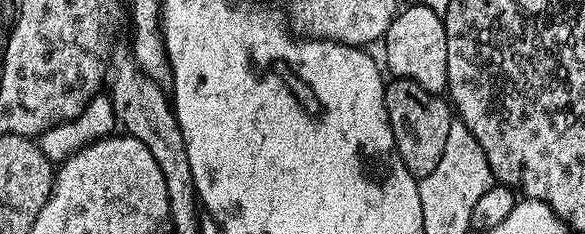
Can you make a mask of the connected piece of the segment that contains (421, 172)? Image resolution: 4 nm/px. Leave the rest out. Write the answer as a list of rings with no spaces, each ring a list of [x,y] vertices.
[[[405,77],[389,80],[384,86],[384,102],[388,108],[390,127],[394,131],[394,143],[398,147],[398,155],[402,155],[402,163],[406,163],[406,171],[414,178],[425,177],[438,167],[438,159],[442,159],[442,150],[446,148],[446,138],[450,135],[450,123],[454,119],[454,110],[439,93],[426,91],[426,87],[418,87]]]

